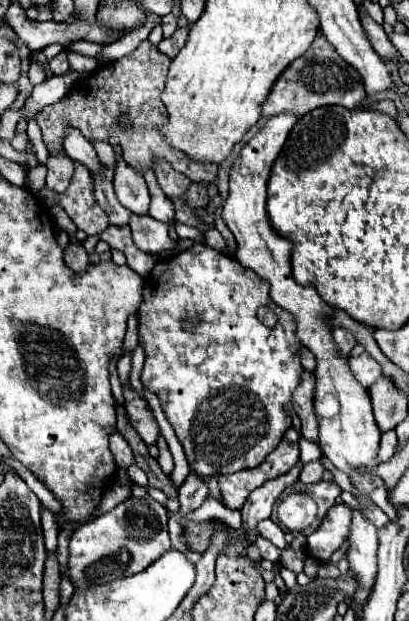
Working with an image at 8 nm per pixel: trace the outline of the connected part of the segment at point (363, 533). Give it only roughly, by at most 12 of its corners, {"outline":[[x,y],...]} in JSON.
{"outline":[[354,510],[346,552],[364,602],[376,576],[378,528]]}

